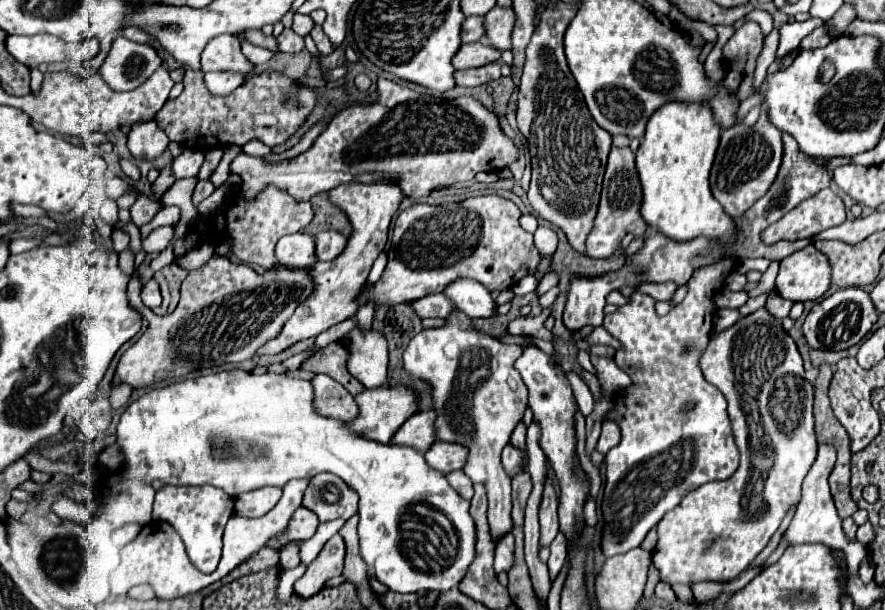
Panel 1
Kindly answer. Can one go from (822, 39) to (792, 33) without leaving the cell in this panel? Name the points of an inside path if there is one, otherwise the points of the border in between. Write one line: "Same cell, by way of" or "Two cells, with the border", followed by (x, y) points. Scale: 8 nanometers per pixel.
Two cells, with the border (799, 47), (800, 42), (806, 36), (808, 36), (810, 32), (813, 32), (816, 28), (819, 28), (820, 26), (826, 26)

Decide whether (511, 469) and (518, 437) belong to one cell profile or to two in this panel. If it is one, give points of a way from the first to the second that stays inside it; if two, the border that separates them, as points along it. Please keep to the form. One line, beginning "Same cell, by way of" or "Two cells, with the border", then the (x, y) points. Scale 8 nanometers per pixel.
Two cells, with the border (510, 441), (510, 443), (513, 446), (516, 446), (516, 448), (524, 450), (524, 466), (526, 467)

